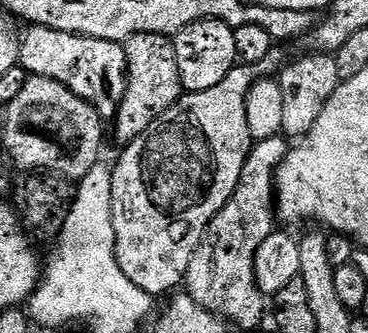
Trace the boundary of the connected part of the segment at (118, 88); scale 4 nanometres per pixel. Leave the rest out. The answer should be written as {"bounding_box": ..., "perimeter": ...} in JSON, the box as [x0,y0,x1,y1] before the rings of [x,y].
{"bounding_box":[18,24,126,121],"perimeter":[[[36,24],[25,29],[21,42],[18,58],[29,75],[52,78],[68,86],[87,100],[103,121],[113,121],[126,93],[126,49],[119,41],[78,36],[74,32],[61,32]]]}

